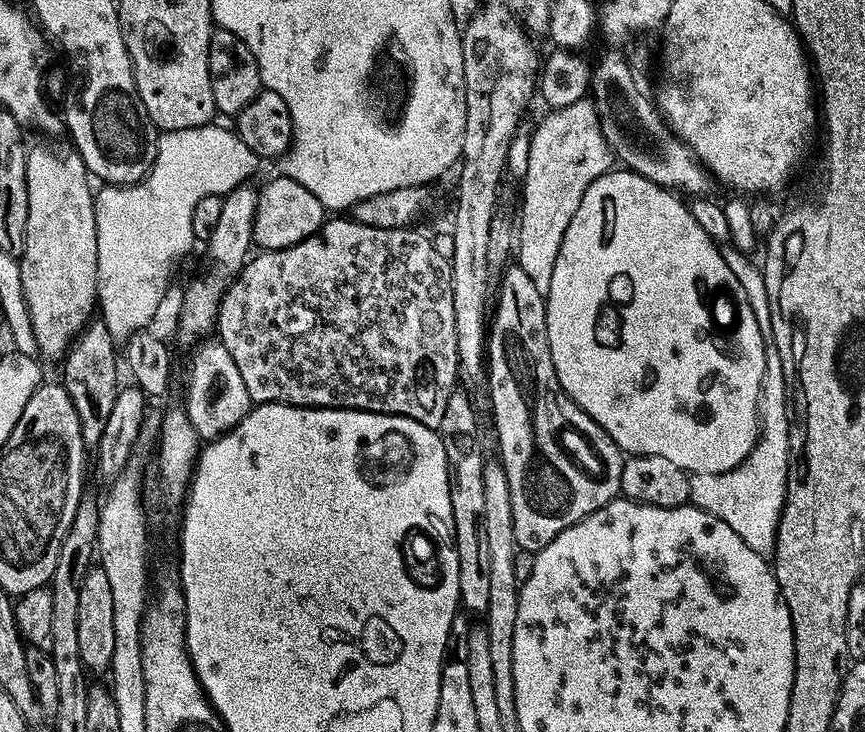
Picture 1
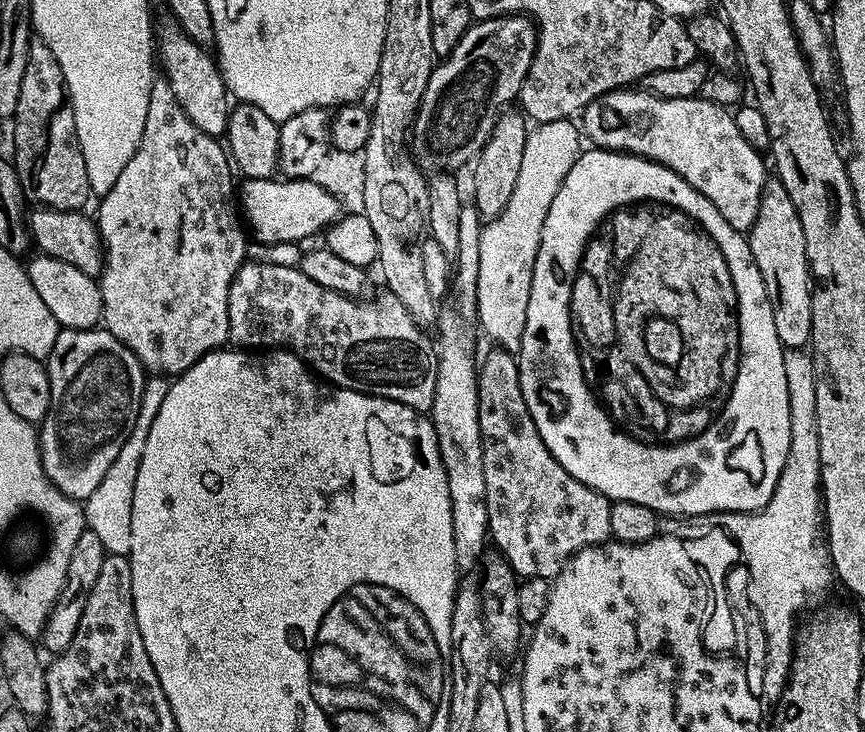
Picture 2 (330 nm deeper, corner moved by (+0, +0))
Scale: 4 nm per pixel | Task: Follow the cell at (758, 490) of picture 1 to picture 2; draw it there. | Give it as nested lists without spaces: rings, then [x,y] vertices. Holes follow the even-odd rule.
[[[804,350],[785,351],[784,357],[786,386],[790,386],[792,445],[786,458],[786,470],[782,470],[782,478],[778,478],[774,498],[770,498],[761,512],[716,512],[712,516],[664,518],[660,521],[661,536],[696,540],[710,530],[719,530],[730,534],[739,546],[743,563],[746,568],[748,564],[748,572],[752,575],[752,606],[758,613],[768,642],[768,686],[776,694],[783,693],[792,675],[798,635],[796,619],[800,611],[811,602],[812,596],[826,591],[832,580],[834,582],[830,556],[822,539],[822,442],[818,434],[816,361]]]

